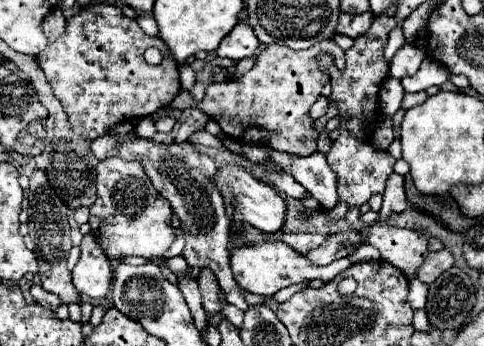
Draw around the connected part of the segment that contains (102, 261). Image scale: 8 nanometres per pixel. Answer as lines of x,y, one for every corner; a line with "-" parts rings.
91,233
83,235
81,241
81,257
73,269
73,285
79,293
103,299
113,287
113,269
101,245
93,239

